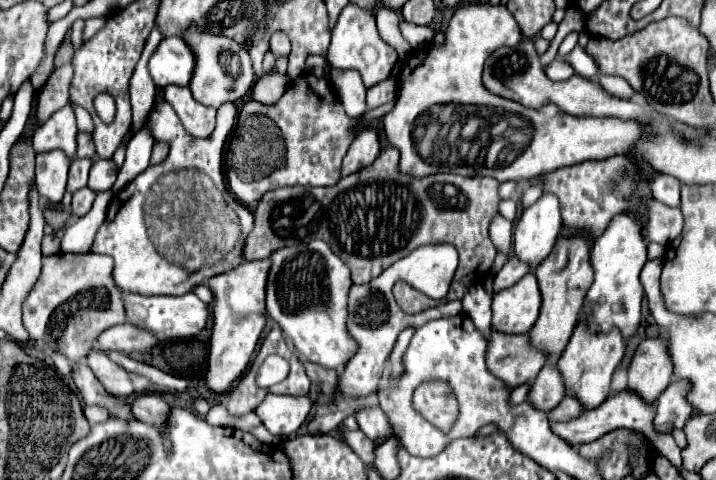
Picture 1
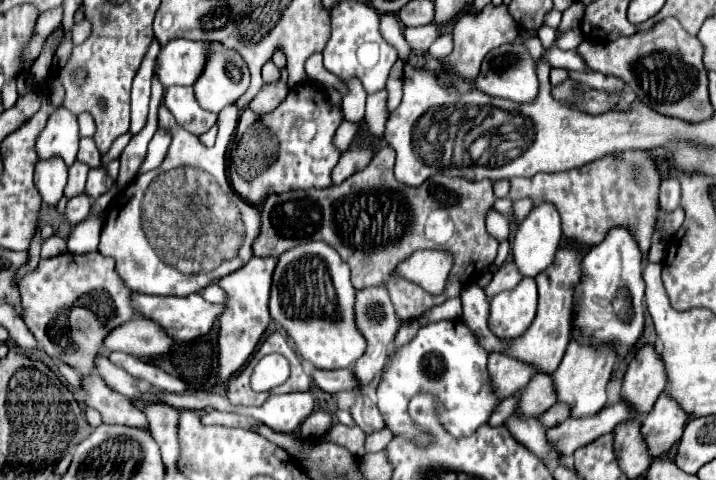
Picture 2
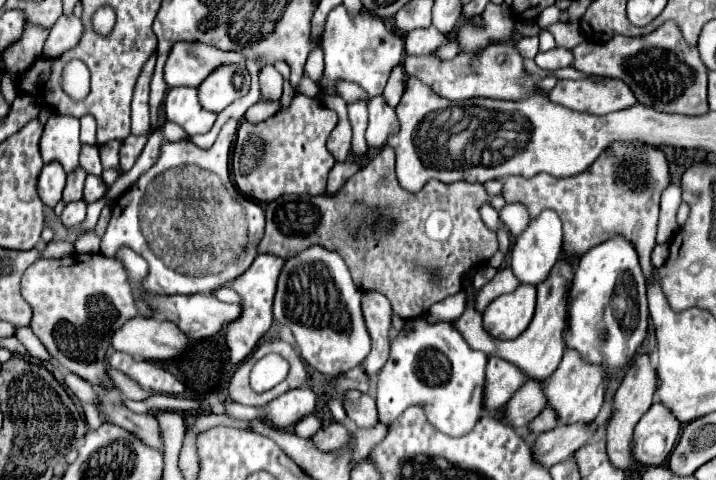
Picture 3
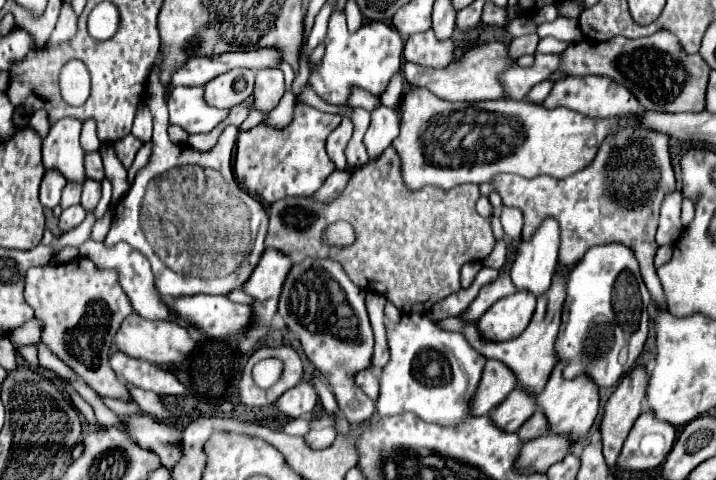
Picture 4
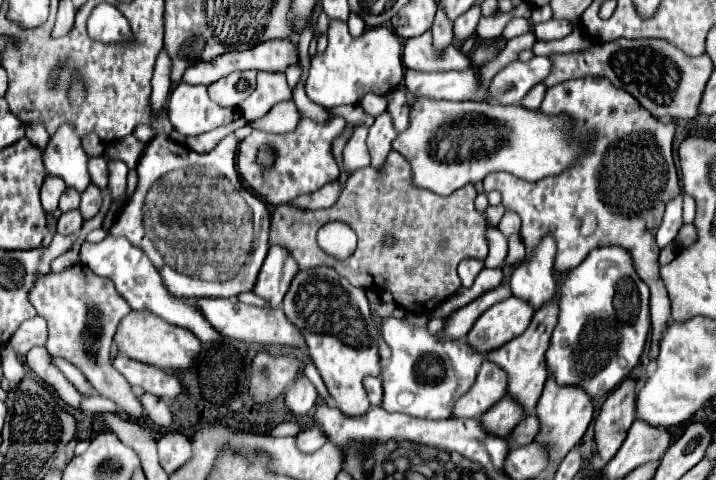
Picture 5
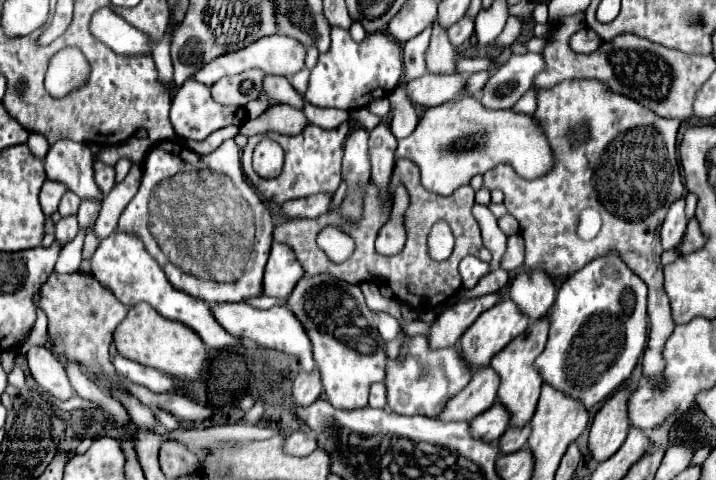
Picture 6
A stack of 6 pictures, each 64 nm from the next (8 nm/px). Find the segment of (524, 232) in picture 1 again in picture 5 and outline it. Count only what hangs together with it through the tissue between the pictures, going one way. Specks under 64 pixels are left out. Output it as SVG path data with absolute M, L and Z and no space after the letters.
M544 236L530 260L522 260L510 278L512 296L528 302L534 310L542 308L556 296L554 284L554 256L556 242L552 236Z

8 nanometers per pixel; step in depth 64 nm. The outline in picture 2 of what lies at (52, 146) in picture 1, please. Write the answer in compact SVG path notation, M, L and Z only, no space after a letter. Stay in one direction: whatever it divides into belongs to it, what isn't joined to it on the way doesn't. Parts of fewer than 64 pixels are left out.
M58 108L56 112L52 112L46 128L38 136L36 150L40 158L60 156L66 162L66 166L72 166L76 162L78 142L80 136L76 116L66 108Z

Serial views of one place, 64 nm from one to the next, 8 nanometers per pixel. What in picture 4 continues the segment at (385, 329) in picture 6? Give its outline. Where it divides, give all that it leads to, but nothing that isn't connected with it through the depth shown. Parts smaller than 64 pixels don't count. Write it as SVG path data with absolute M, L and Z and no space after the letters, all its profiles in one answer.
M402 314L398 324L388 324L388 346L390 346L390 362L384 366L380 374L380 398L376 410L382 416L414 412L426 422L434 422L440 426L456 426L468 418L468 402L478 388L482 368L486 358L476 352L468 340L464 340L458 332L440 330L428 316L424 314Z

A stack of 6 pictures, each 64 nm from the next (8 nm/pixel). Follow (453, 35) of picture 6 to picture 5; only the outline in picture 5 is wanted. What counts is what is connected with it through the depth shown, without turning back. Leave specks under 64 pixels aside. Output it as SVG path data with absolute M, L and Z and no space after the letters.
M472 6L468 12L464 12L460 18L454 20L454 26L452 26L454 38L462 42L468 36L472 36L478 26L478 20L480 20L480 6Z

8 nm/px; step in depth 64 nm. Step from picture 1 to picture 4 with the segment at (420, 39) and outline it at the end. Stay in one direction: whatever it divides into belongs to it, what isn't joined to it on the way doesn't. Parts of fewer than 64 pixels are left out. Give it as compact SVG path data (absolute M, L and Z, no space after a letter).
M432 30L422 34L412 34L404 46L404 60L414 62L428 68L446 68L450 62L456 62L454 48L446 48L444 44L436 44L436 36Z

